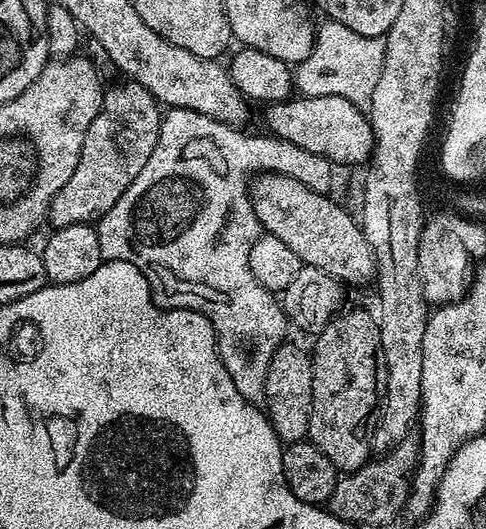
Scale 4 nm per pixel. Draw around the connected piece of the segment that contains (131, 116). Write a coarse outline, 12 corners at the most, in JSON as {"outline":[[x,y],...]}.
{"outline":[[104,92],[52,230],[98,222],[159,146],[159,102]]}

